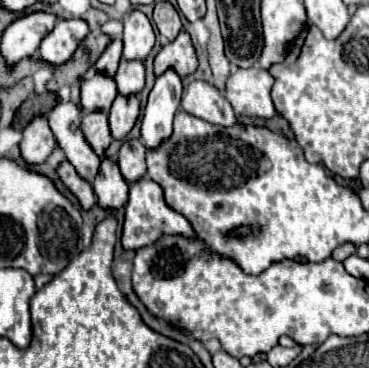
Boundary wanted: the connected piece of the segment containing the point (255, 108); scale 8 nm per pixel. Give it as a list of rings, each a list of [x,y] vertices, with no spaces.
[[[237,68],[227,80],[225,98],[237,116],[273,118],[275,106],[271,100],[273,76],[261,68]]]

